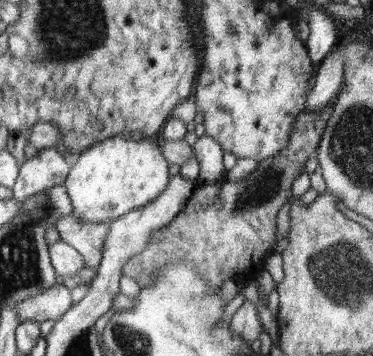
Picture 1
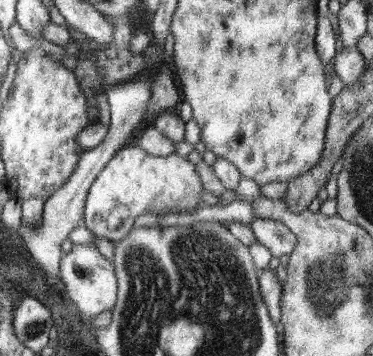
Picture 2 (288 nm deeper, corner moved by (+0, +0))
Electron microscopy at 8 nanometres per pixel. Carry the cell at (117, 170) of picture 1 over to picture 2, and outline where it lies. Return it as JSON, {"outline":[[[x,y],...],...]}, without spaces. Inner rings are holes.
{"outline":[[[127,144],[113,154],[113,158],[93,180],[87,192],[81,224],[91,230],[95,238],[119,242],[129,234],[137,216],[193,212],[203,192],[201,180],[195,174],[195,164],[187,158],[179,158],[175,152],[169,156],[151,156],[139,146]]]}

